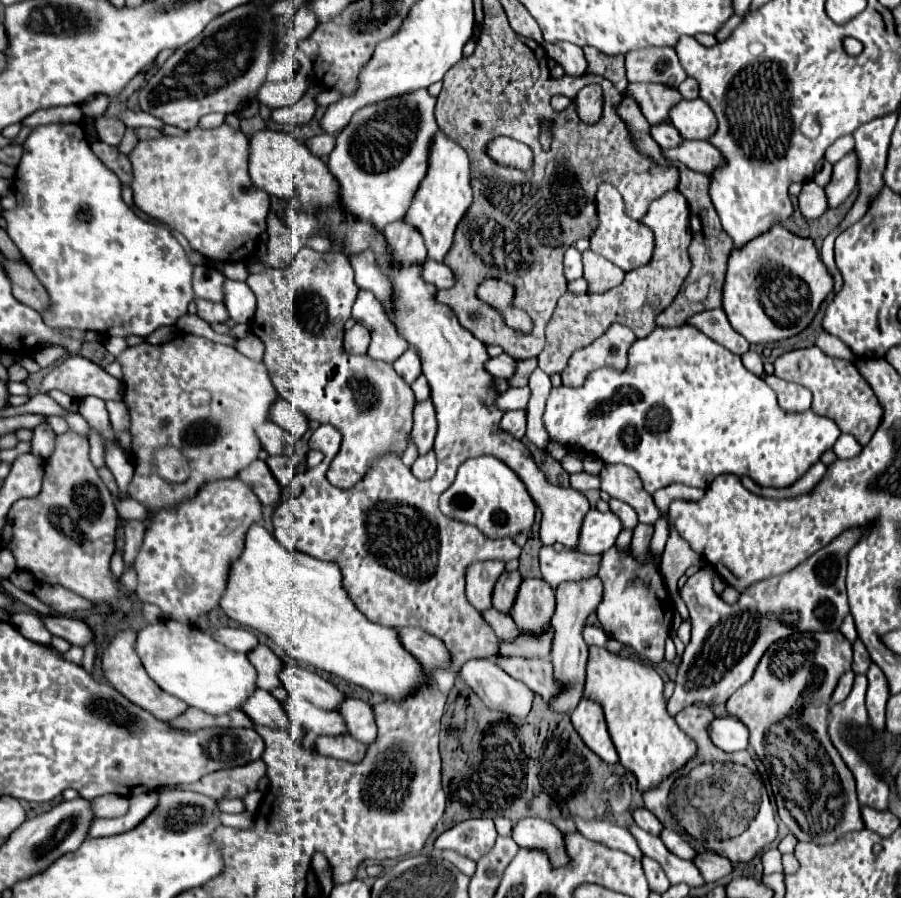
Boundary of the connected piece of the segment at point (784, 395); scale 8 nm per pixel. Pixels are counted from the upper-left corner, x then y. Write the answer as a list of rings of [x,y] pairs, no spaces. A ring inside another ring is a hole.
[[[764,375],[762,377],[778,395],[778,405],[788,411],[788,413],[798,413],[798,409],[810,409],[810,401],[812,401],[812,393],[808,389],[804,389],[802,385],[790,383],[790,381],[782,381],[776,375]]]

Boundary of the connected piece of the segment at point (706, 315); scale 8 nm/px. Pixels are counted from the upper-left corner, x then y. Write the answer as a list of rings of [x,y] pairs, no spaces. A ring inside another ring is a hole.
[[[724,309],[702,311],[702,313],[694,315],[694,317],[690,317],[688,323],[694,325],[694,327],[698,327],[702,333],[706,333],[716,343],[724,345],[726,349],[730,349],[736,355],[744,355],[750,349],[750,343],[732,329],[732,325],[730,325]],[[738,343],[740,343],[740,347],[738,347]]]

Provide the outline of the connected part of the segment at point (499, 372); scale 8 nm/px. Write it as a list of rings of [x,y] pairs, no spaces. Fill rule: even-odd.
[[[502,353],[500,357],[490,359],[490,361],[486,363],[486,369],[488,369],[494,377],[512,379],[512,377],[514,377],[514,373],[516,373],[516,361],[514,361],[510,355]]]

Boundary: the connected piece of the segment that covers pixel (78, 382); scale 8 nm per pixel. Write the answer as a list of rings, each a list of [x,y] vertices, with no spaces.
[[[80,355],[64,359],[44,377],[40,393],[46,393],[50,389],[60,389],[72,399],[82,399],[86,395],[96,395],[104,401],[124,397],[120,379],[108,375],[100,365]]]

